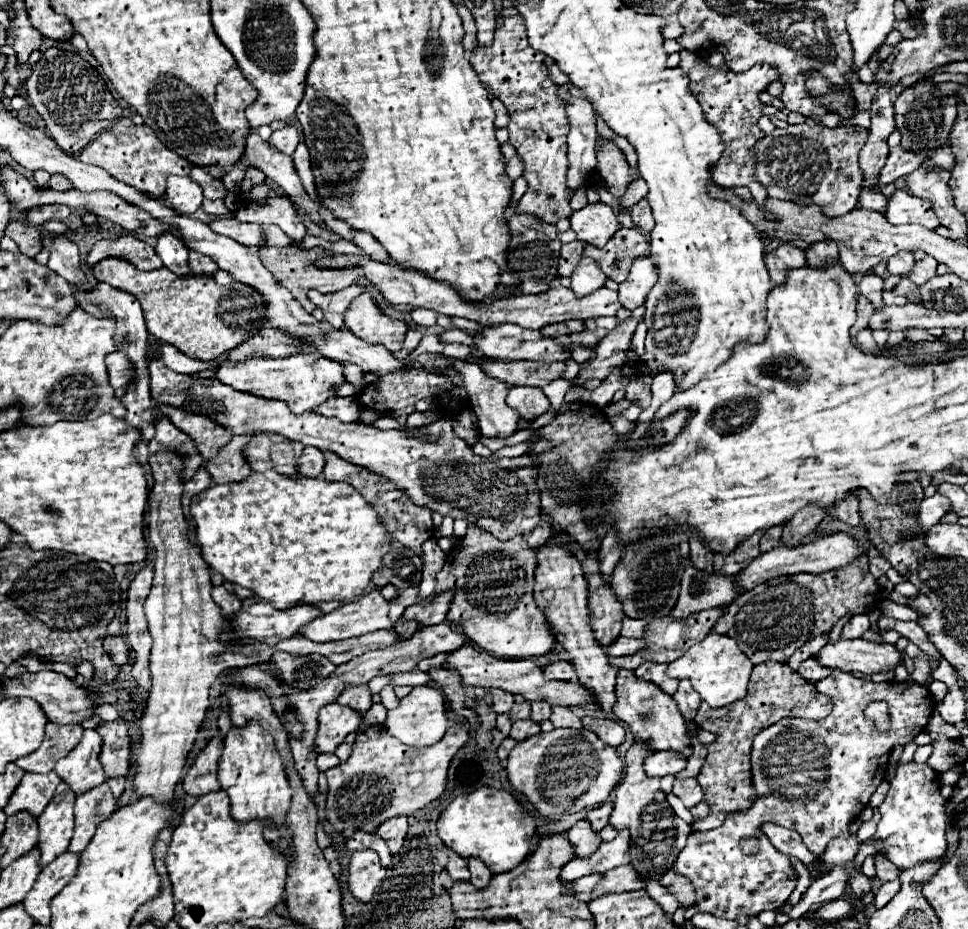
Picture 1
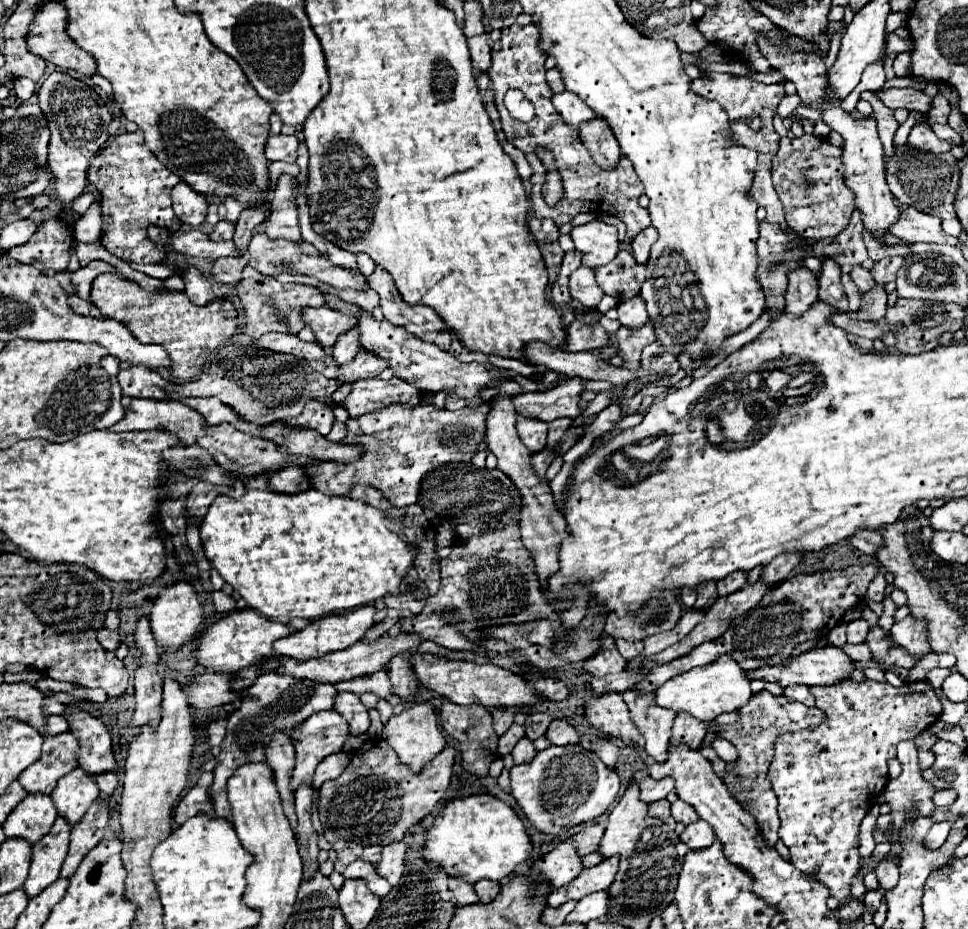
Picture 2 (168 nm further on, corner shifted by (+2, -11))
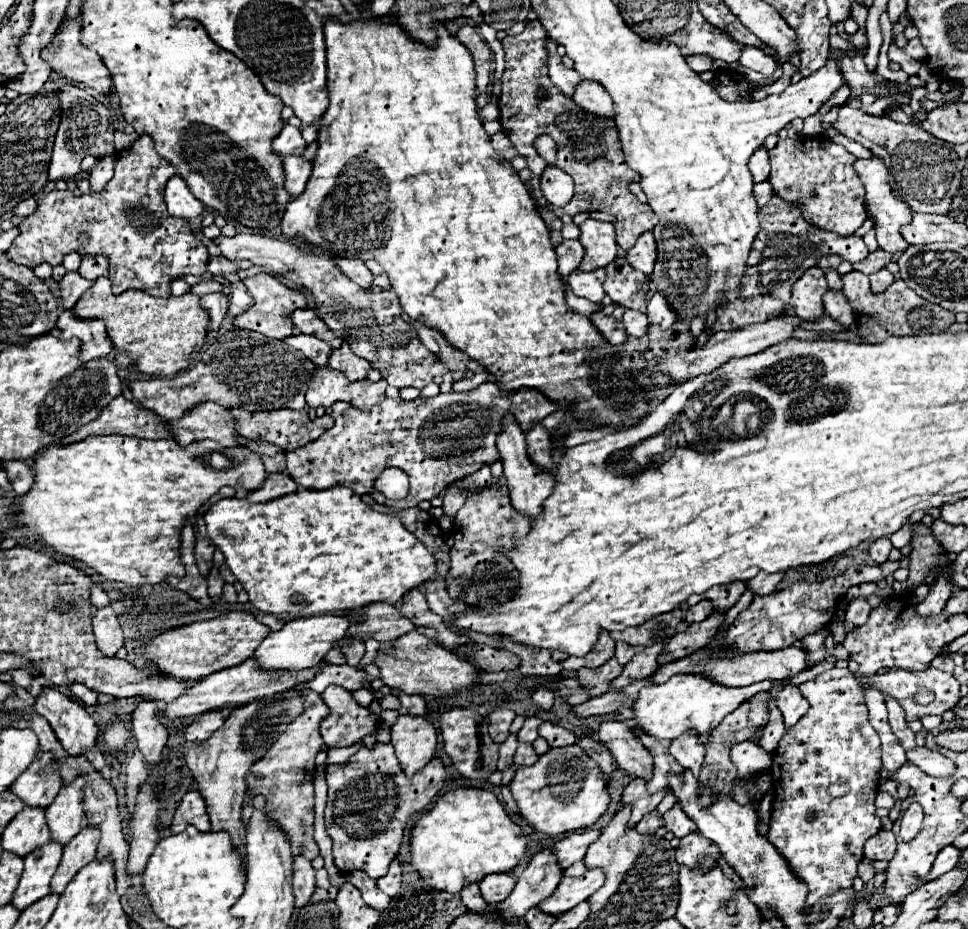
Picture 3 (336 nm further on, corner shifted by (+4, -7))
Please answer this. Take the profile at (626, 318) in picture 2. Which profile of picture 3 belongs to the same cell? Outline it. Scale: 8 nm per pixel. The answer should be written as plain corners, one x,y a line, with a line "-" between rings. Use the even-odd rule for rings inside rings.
626,308
622,320
624,320
626,332
628,332
630,336
636,336
636,338
646,336
646,332
648,332
648,320
646,320
646,314
644,314
644,312

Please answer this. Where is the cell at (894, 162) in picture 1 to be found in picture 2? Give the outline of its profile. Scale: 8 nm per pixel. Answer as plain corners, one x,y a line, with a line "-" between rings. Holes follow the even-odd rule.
918,122
918,124
912,128
912,132
910,132
910,136
908,136
908,144
914,146
914,148
922,148
922,150
926,150
926,152
936,152
936,154
952,150
952,144
950,144
950,142
936,138
936,134
934,134
934,130
930,128
928,122

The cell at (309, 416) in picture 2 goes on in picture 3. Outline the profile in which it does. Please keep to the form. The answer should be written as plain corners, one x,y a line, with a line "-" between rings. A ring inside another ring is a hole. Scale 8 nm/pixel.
232,408
232,416
238,420
240,436
244,436
248,440
256,440
256,442
270,442
270,444
278,446
284,452
300,448
302,444
308,444
310,440
316,440
320,434
324,434
334,424
332,416
320,416
320,418
310,418
306,414
304,416
296,416
294,410
248,412
248,410
242,410
242,408

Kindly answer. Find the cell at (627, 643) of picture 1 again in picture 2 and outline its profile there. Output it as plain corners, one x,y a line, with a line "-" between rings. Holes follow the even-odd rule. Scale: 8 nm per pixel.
758,580
754,586
752,586
752,584
746,584
746,586
742,588
742,592
734,592
734,594
728,594
728,596
720,596
720,598
714,602
714,606
704,614
704,620
702,620
684,640
676,642
674,646
666,648
666,650
660,652
660,654
654,654
654,656
648,658
648,660
644,660
644,670
652,670
652,668
656,668
656,666
660,666
660,664
668,664
668,662
672,662
674,658
688,654
692,648
700,646
702,642
708,642
708,640
712,640
712,638
718,638
720,634
726,632
728,624
730,624
736,616
742,616
742,612
752,610
752,608
762,600
764,592
768,592
768,586
766,586
762,580

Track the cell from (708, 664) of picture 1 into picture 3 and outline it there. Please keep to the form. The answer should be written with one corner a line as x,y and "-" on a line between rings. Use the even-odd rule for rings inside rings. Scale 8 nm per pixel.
676,674
666,684
652,684
642,688
632,710
638,728
642,728
644,732
656,738
674,740
676,736
680,736
690,728
694,728
700,734
708,732
710,728
716,728
726,714
734,712
744,700
748,700
750,696
762,690
768,690
766,682
758,682
742,688
730,688
716,684
712,678
706,678
704,674

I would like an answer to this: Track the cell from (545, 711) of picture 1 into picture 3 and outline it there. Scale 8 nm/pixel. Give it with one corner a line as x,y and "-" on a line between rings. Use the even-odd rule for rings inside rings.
536,716
526,718
522,730
518,732
518,740
520,740
520,742
534,742
534,740
538,738
538,726
540,726
540,724
542,724
542,720
536,718

